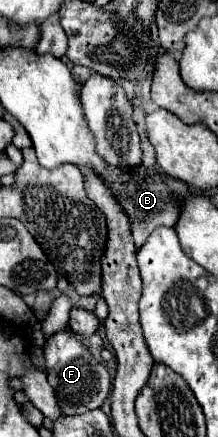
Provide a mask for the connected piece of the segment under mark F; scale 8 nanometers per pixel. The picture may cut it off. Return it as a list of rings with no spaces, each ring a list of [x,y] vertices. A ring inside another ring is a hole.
[[[70,331],[54,333],[44,345],[46,375],[50,387],[56,391],[56,399],[62,415],[82,415],[104,403],[110,389],[110,375],[104,365],[100,365],[88,351],[88,347],[78,341]]]

